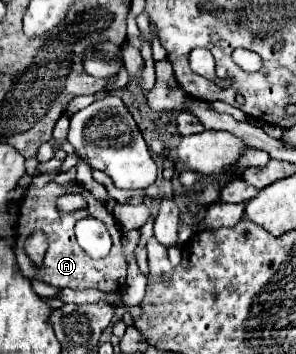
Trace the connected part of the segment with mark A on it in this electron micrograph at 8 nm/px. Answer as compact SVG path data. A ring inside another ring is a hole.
M50 187L27 191L20 203L16 226L16 255L18 255L18 265L20 265L22 275L28 277L28 279L40 279L40 281L50 283L54 287L118 291L126 283L126 259L120 253L120 239L122 239L122 233L120 233L114 217L106 211L104 203L96 201L94 197L88 197L88 207L86 209L78 209L74 213L60 213L58 211L56 196L50 195ZM84 217L94 217L94 219L102 221L108 227L108 233L112 235L112 241L114 241L112 253L108 257L100 259L100 261L90 259L74 239L74 225L76 225L76 221L80 221ZM36 229L44 231L44 235L48 239L48 251L46 251L44 263L40 267L36 267L28 259L28 255L20 249L22 243L26 241L26 237Z

